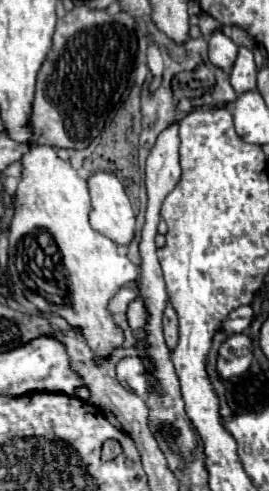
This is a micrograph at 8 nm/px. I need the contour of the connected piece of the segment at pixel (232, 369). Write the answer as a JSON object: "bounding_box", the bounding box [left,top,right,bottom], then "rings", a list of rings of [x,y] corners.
{"bounding_box":[217,334,253,382],"rings":[[[231,334],[219,348],[217,372],[227,382],[233,376],[241,376],[253,360],[251,340],[247,334]]]}

